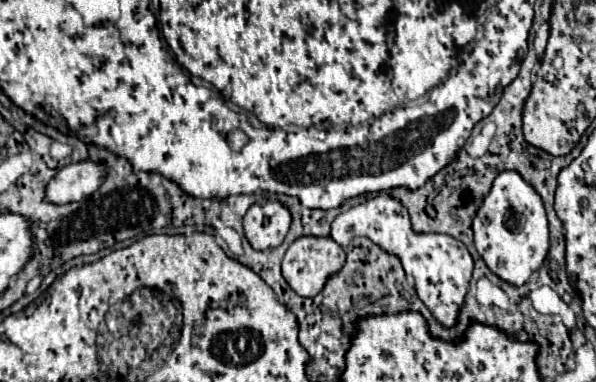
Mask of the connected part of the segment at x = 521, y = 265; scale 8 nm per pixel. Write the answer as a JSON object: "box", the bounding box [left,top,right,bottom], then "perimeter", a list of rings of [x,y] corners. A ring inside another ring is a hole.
{"box":[472,171,550,285],"perimeter":[[[516,171],[496,175],[488,197],[484,197],[472,219],[472,231],[476,251],[482,255],[488,269],[512,285],[524,285],[530,275],[540,269],[550,245],[548,219],[540,195]]]}

